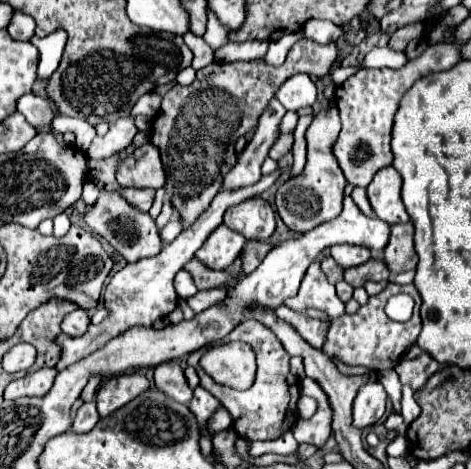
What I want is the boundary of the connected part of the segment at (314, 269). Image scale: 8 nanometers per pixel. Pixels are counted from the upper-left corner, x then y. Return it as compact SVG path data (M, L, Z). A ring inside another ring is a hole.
M314 261L308 267L298 295L292 299L286 299L284 305L294 311L304 311L308 307L314 307L324 311L330 319L344 315L344 303L338 299L334 285L330 285L328 279L324 277L318 261Z

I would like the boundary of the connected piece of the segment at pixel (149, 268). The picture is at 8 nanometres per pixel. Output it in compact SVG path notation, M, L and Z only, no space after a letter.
M280 171L270 173L270 177L262 177L256 185L252 185L250 189L240 189L234 193L218 193L210 207L194 221L194 225L190 225L190 229L184 229L172 243L164 245L162 253L158 257L148 257L148 259L140 259L136 263L128 263L124 269L120 269L108 283L106 287L106 297L104 297L104 305L110 309L110 317L104 319L100 325L90 325L88 331L82 337L66 337L64 333L58 337L58 343L62 345L62 357L56 365L58 371L66 369L68 365L72 365L74 361L98 351L100 347L104 347L110 339L118 337L120 333L132 329L132 327L152 327L156 319L162 319L166 315L170 315L176 307L178 307L178 293L174 289L174 275L184 267L186 261L190 261L190 257L194 257L194 253L202 247L202 243L208 239L208 235L222 225L222 217L224 211L228 207L232 207L234 203L240 203L244 199L250 199L254 195L260 195L262 191L266 191L276 179L278 179Z

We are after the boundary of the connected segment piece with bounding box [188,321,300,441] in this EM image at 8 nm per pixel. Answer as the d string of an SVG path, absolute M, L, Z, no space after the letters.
M242 321L232 333L228 333L224 337L224 341L246 341L250 343L250 347L256 353L256 363L258 363L258 373L256 373L256 381L250 389L246 391L236 391L230 387L222 387L218 385L210 375L206 375L206 371L198 365L200 355L204 355L204 351L208 347L202 347L194 353L190 353L188 357L188 365L192 365L200 377L200 385L210 391L214 397L218 397L222 401L222 405L230 411L230 415L234 417L234 431L238 433L238 437L242 439L250 439L250 441L272 441L278 439L282 433L286 433L298 419L298 411L296 411L296 401L300 397L300 385L298 379L290 373L288 369L288 361L290 355L284 351L284 347L280 345L278 337L274 337L274 333L270 329L264 329L264 325L258 325L258 321Z

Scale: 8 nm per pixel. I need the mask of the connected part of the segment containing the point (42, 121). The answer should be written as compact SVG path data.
M34 93L22 95L18 99L18 111L34 125L34 127L50 127L54 119L52 101Z

